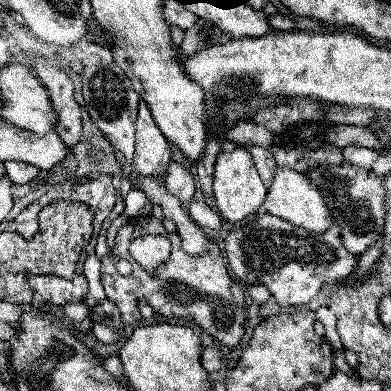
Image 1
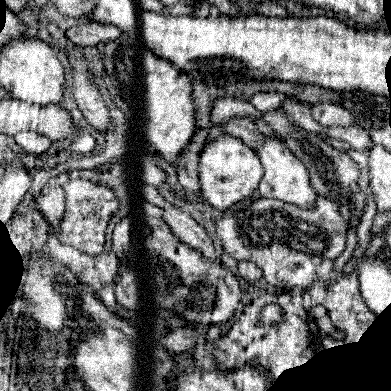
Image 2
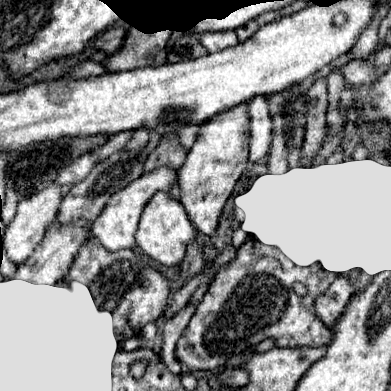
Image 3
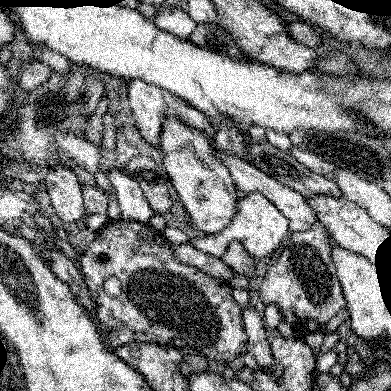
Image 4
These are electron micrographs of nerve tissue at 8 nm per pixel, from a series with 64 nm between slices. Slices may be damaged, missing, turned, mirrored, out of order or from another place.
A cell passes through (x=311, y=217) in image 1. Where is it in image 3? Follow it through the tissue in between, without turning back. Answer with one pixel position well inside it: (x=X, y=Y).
(x=115, y=229)

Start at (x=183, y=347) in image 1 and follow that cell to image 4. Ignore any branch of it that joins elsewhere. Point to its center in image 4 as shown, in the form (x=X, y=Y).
(x=161, y=364)

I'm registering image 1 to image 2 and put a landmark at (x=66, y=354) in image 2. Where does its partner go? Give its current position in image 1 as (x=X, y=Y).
(x=47, y=374)

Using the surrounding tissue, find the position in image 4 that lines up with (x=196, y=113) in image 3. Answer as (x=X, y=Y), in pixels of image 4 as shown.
(x=204, y=105)

